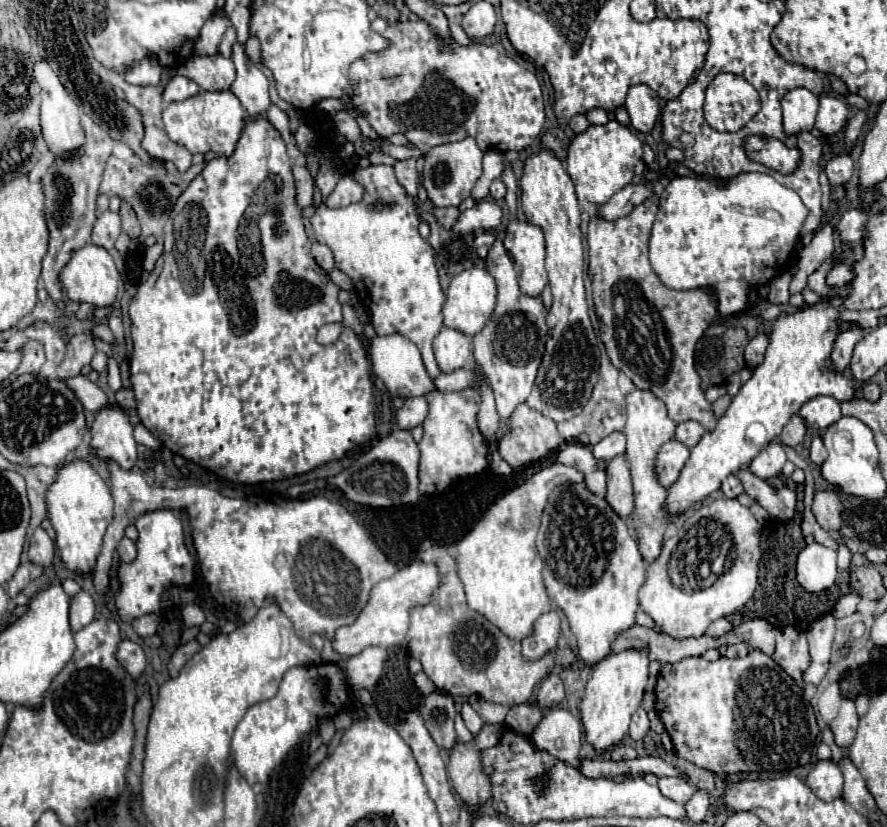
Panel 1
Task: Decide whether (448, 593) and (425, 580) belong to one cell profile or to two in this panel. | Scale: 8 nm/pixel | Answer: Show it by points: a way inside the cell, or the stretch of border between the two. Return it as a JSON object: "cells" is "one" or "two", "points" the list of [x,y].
{"cells":"two","points":[[428,604],[429,602],[432,602],[433,594],[436,594],[436,591],[442,586],[443,583],[443,575],[440,573],[440,568],[436,564]]}

